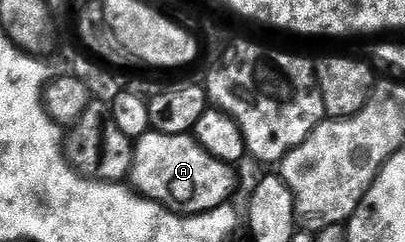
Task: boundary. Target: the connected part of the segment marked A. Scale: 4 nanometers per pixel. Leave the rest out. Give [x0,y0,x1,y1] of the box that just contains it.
[129,129,236,216]

